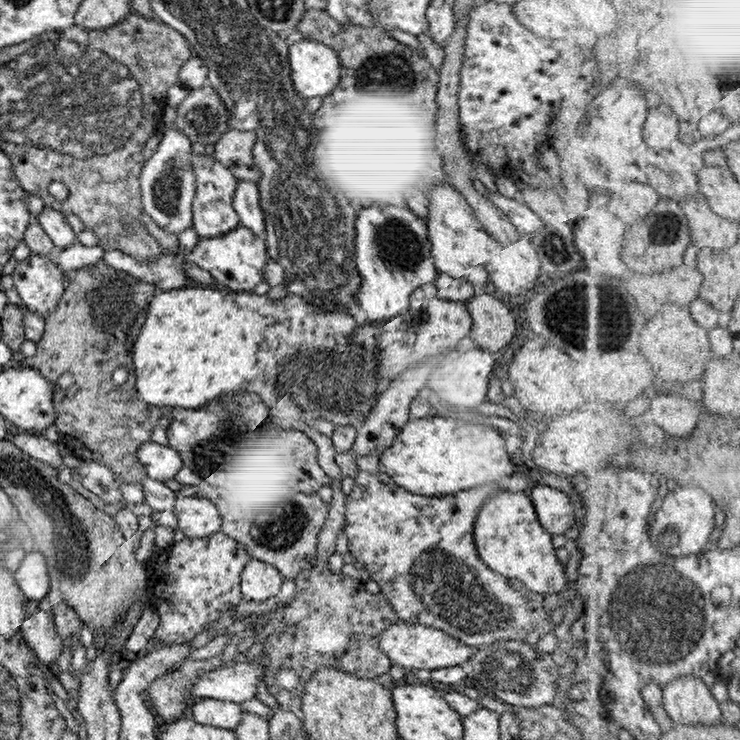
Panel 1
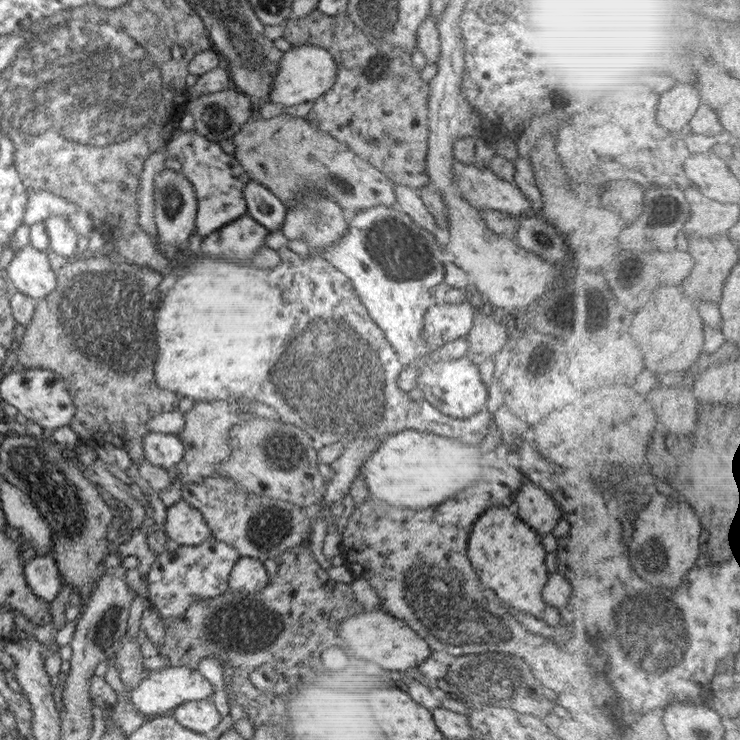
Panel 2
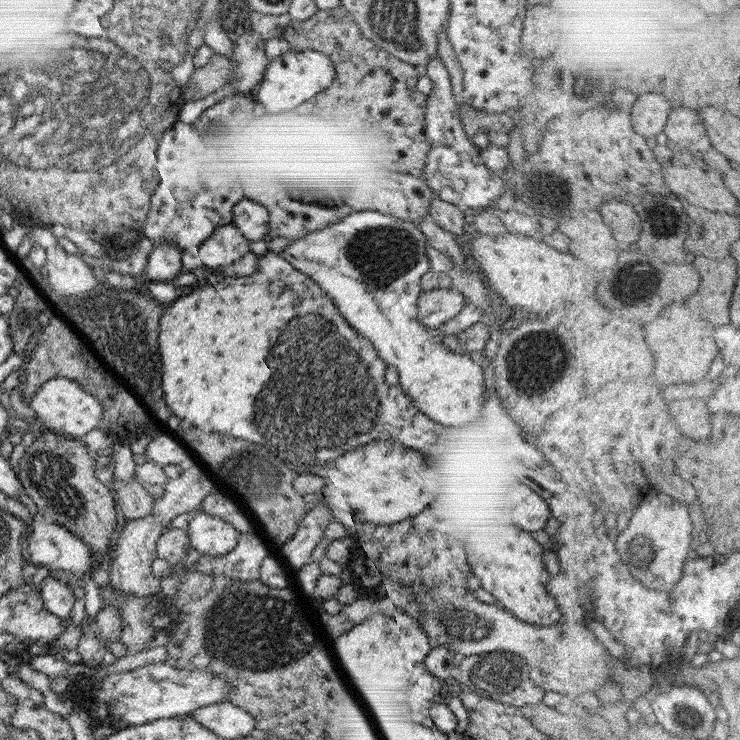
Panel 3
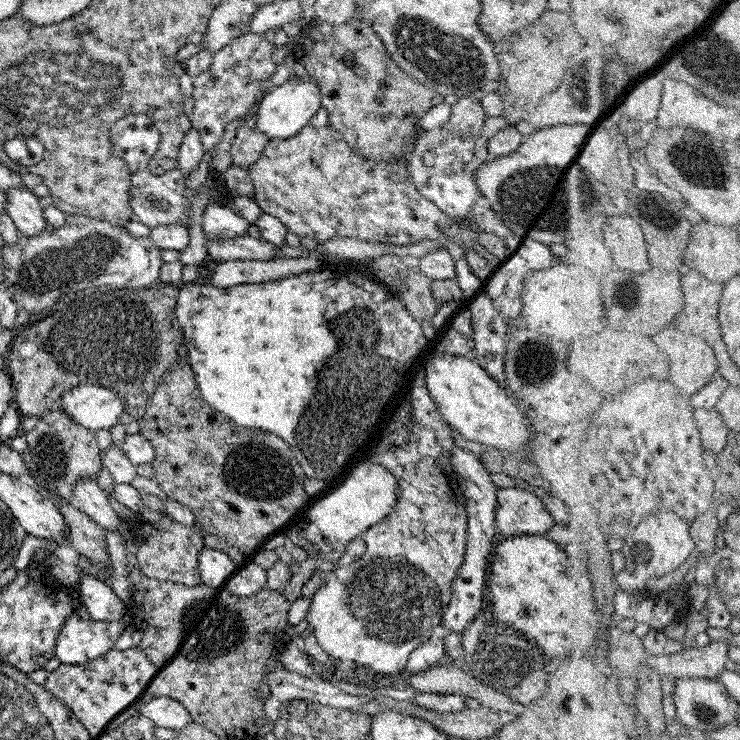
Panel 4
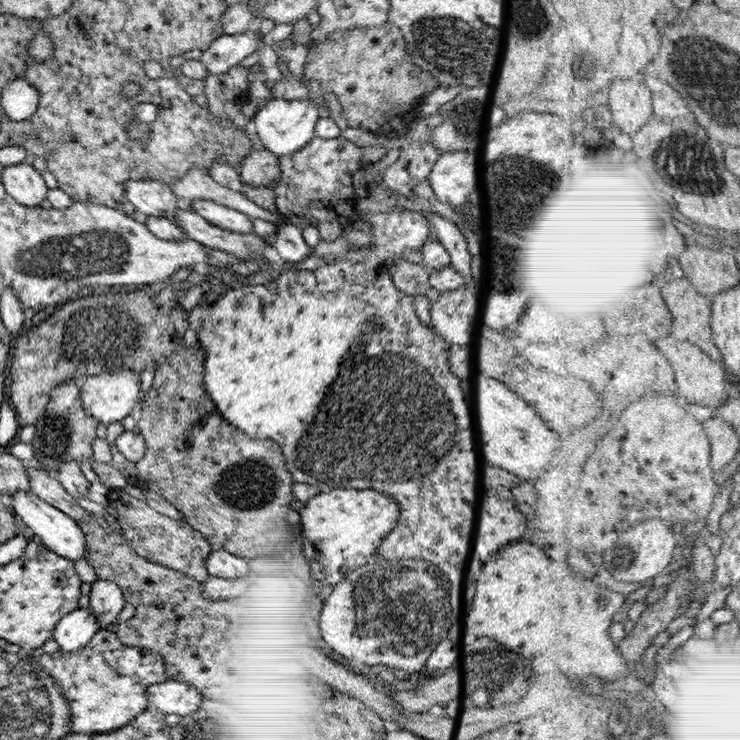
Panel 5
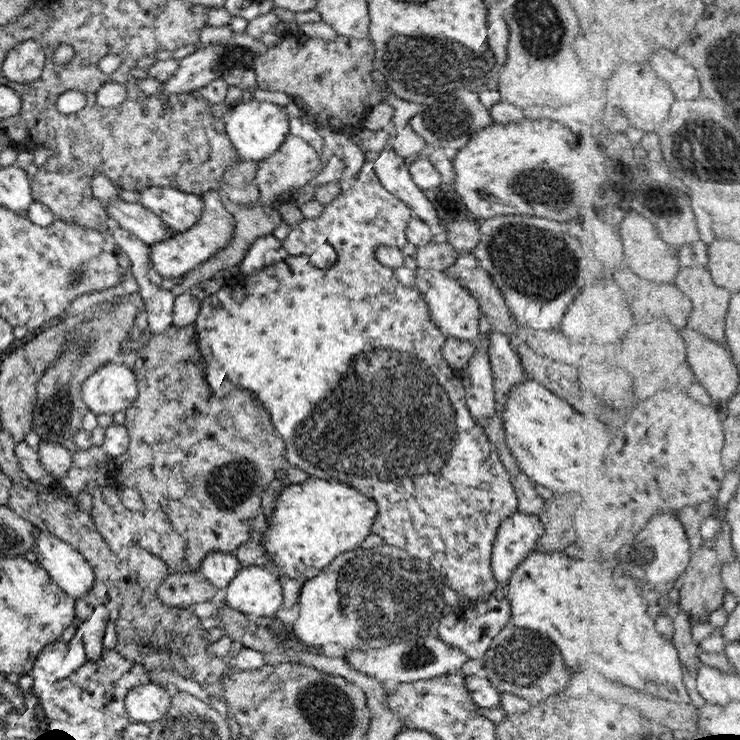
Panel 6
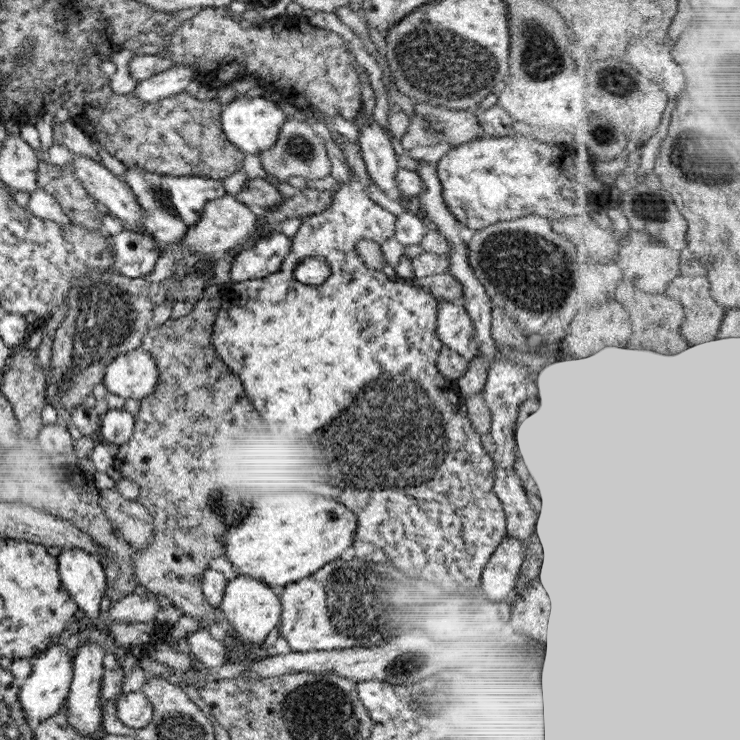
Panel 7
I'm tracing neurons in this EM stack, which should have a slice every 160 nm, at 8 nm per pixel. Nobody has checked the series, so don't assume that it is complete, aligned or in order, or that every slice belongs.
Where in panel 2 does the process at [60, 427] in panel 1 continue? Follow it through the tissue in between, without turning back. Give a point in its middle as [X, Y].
[89, 331]

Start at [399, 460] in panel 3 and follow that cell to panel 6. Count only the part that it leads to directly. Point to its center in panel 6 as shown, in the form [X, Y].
[314, 521]

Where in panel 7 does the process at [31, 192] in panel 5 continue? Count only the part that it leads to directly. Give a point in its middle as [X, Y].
[16, 167]

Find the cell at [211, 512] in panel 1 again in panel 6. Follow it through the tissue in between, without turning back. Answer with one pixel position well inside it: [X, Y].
[219, 568]

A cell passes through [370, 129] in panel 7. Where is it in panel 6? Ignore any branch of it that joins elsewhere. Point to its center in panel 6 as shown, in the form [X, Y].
[391, 172]

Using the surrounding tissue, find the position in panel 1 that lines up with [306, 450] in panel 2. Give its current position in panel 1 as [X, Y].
[310, 448]

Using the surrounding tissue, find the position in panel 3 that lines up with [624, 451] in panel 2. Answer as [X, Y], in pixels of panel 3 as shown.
[620, 455]

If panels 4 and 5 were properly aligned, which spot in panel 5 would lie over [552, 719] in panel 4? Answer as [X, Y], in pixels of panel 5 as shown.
[527, 725]

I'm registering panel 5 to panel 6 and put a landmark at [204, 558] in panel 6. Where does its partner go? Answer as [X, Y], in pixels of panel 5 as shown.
[212, 567]

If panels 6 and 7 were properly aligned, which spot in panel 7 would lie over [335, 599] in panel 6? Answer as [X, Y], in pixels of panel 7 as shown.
[329, 607]

